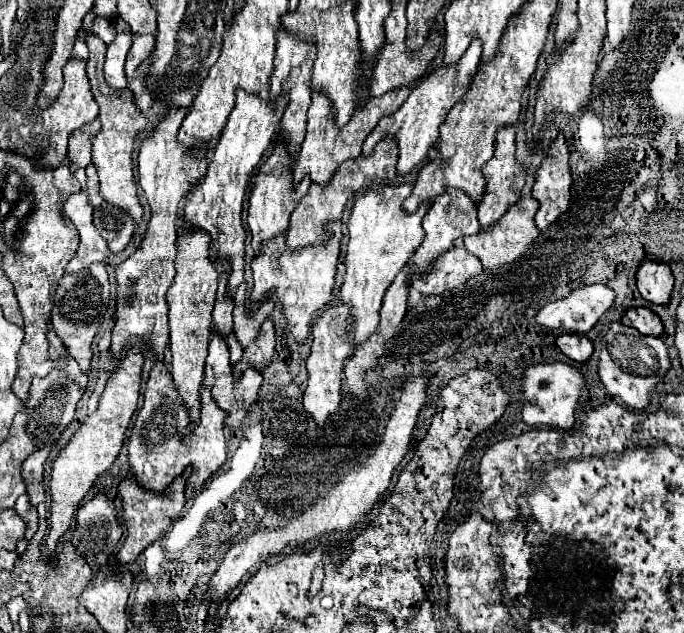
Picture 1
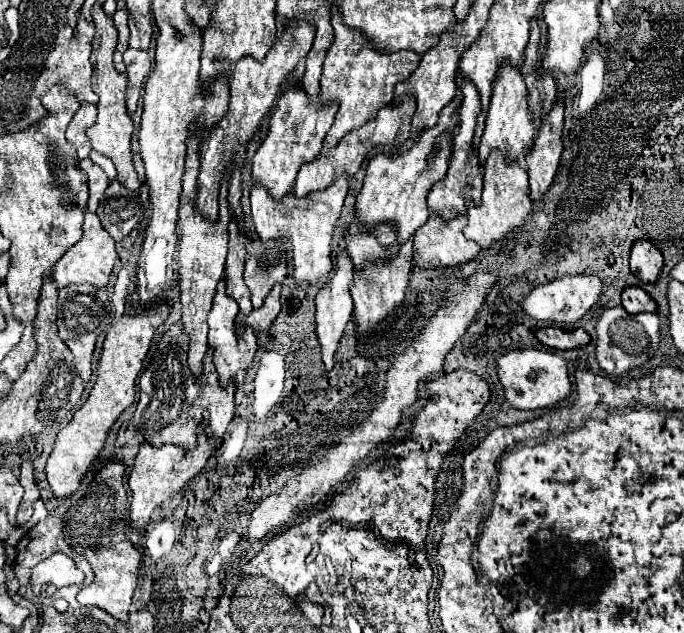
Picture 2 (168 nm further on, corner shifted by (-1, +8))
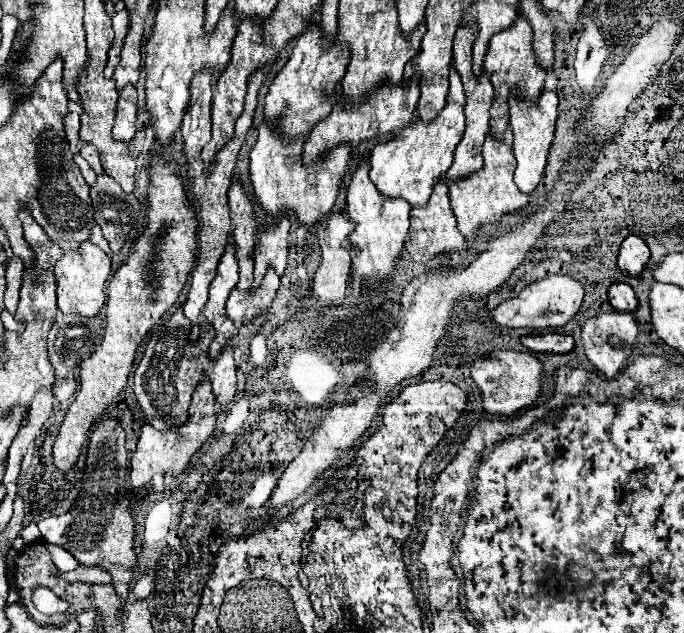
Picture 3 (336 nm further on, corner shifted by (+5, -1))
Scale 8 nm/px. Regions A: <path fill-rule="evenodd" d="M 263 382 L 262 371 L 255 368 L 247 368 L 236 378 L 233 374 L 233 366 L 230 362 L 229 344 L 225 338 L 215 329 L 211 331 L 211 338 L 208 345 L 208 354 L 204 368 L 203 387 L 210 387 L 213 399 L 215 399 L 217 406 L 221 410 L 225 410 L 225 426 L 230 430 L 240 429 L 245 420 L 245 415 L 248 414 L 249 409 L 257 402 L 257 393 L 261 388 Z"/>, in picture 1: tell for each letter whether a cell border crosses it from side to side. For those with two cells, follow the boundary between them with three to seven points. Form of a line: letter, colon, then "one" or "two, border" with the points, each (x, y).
A: one

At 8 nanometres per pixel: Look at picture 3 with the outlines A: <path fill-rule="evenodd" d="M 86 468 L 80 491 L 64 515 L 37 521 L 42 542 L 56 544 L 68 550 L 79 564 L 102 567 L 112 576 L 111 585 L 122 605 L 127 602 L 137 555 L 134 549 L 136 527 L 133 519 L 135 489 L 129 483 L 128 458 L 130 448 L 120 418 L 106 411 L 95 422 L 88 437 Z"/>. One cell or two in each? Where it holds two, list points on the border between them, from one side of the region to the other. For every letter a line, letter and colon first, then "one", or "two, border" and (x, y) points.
A: one

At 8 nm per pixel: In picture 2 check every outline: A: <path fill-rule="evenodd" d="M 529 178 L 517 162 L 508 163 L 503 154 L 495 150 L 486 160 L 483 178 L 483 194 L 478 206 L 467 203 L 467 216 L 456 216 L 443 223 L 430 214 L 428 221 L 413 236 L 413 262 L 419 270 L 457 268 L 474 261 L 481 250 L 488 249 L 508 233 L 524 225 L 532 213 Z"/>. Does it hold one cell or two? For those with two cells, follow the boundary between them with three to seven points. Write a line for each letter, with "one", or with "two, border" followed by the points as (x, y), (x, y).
A: two, border (467, 216), (462, 230), (463, 234), (481, 249)

